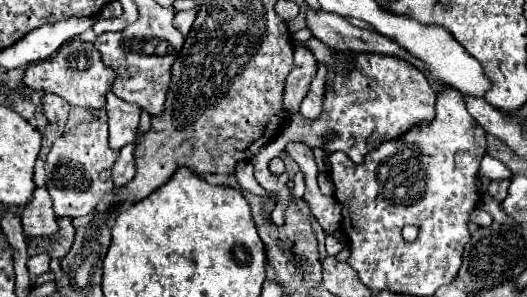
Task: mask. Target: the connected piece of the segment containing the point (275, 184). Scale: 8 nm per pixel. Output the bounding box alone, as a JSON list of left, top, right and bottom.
[251,49,437,225]

